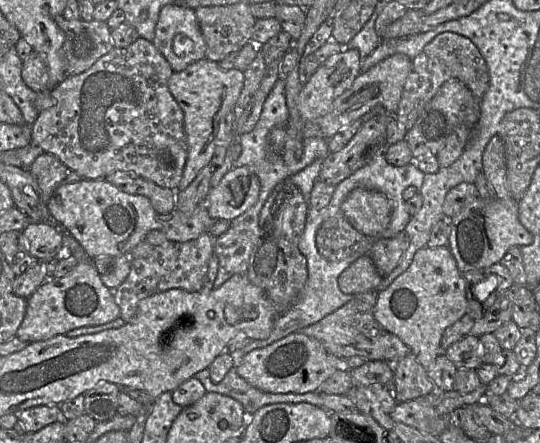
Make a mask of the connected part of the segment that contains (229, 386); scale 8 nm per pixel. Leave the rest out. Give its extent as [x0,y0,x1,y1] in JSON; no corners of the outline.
[195,366,322,415]

